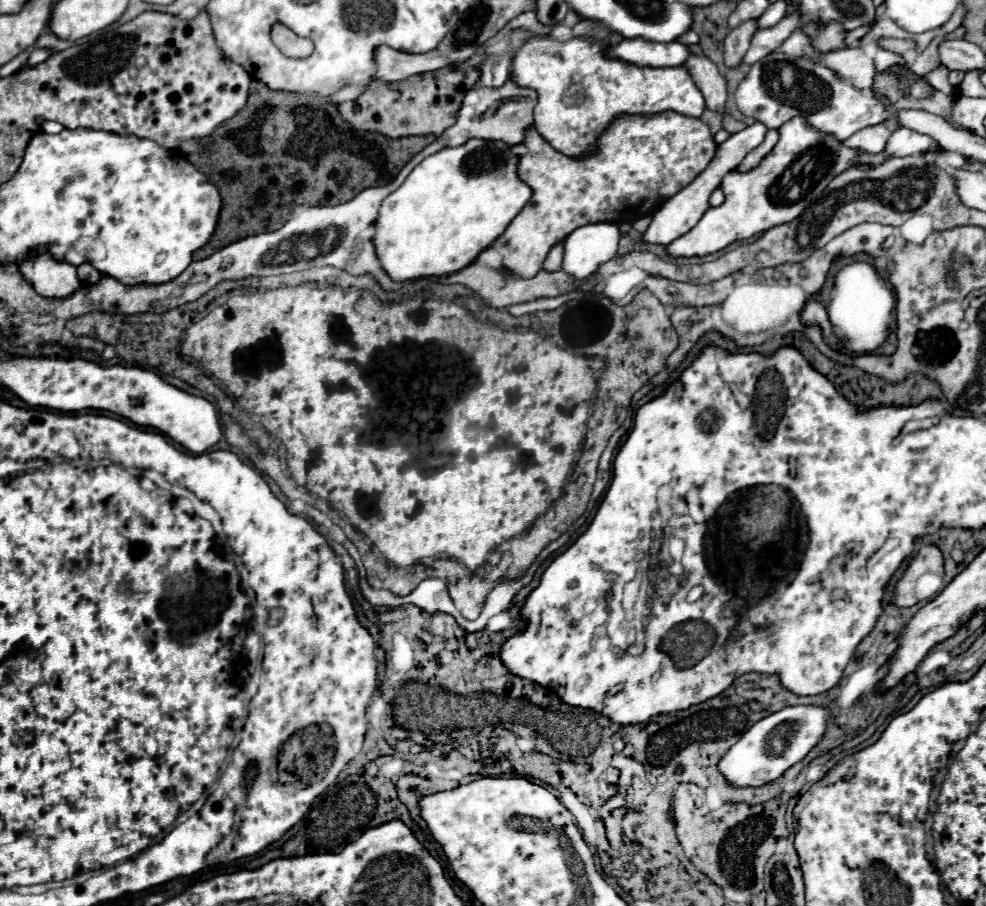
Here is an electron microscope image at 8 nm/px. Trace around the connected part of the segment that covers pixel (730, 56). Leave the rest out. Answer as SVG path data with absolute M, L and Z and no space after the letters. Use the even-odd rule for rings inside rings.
M750 19L750 21L740 23L738 27L734 27L726 35L726 39L724 39L724 61L728 67L736 67L742 61L754 33L756 33L756 19Z

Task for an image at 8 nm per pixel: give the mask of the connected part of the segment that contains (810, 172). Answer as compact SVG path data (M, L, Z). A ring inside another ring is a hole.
M800 117L780 125L778 133L778 143L758 167L748 173L732 171L724 177L720 185L724 191L724 203L718 207L710 207L686 235L678 237L668 245L672 257L702 257L708 253L716 253L734 241L750 239L756 233L768 231L782 223L790 223L822 195L824 187L830 183L830 179L840 175L840 171L852 165L878 167L880 163L886 163L892 157L914 155L926 151L930 145L936 145L936 141L932 141L928 135L920 135L912 129L900 127L890 135L884 151L872 155L862 149L844 147L844 141L836 139L834 135L820 135L820 131L812 131L812 127L808 127L808 123L804 123L804 119ZM824 167L828 167L828 171L822 175L820 181L814 181L814 177Z

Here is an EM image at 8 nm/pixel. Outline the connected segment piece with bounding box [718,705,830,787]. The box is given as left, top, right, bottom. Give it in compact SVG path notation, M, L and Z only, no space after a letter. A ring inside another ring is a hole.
M818 705L784 707L756 725L752 725L742 739L720 759L720 773L736 787L760 787L778 779L788 767L802 761L808 751L820 741L830 723L830 711Z

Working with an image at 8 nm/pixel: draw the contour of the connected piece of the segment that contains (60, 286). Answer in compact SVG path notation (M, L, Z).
M36 247L18 263L22 275L42 297L68 297L80 287L76 267L56 259L48 247Z

